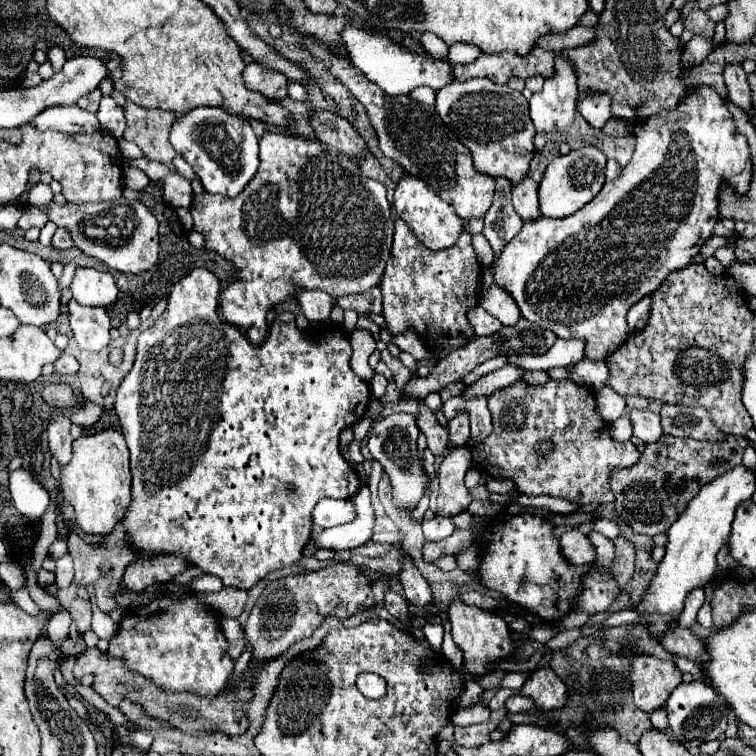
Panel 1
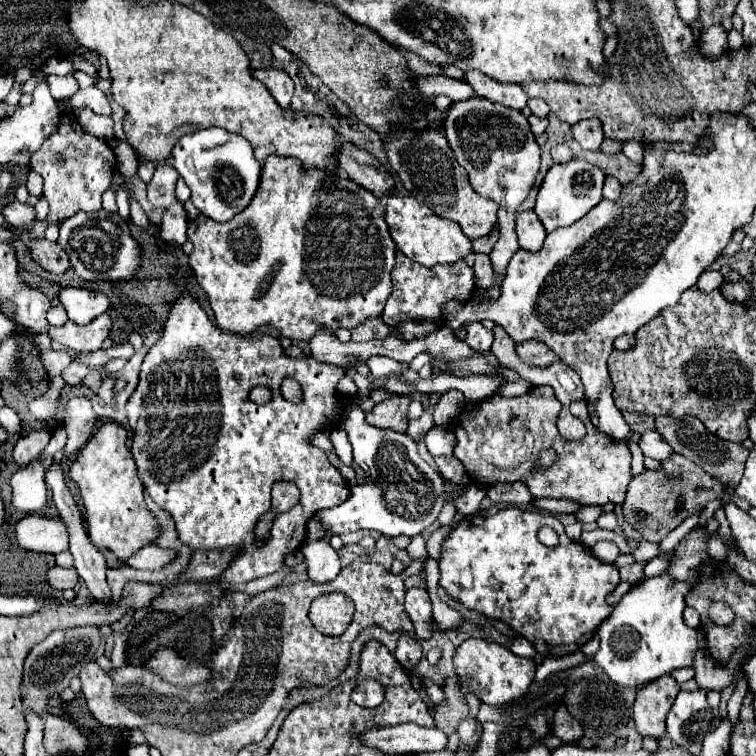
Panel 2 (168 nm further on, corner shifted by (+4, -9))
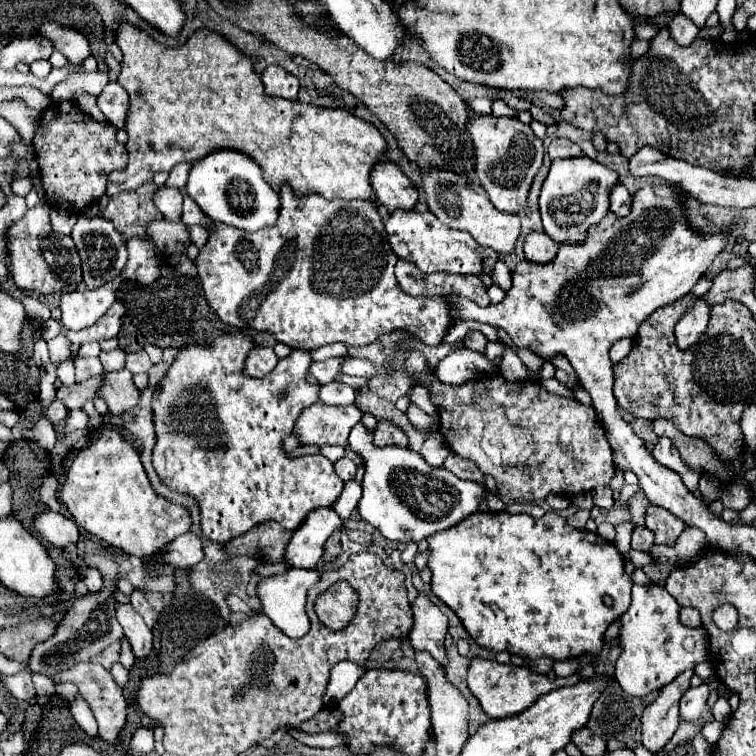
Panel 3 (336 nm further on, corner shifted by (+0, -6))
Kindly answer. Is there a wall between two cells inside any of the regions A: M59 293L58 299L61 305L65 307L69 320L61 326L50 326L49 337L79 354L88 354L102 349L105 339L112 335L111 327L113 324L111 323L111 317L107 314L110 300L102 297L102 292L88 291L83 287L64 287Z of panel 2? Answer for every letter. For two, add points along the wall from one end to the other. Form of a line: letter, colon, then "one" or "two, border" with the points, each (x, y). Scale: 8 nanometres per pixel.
A: two, border (106, 312), (99, 314), (85, 324), (78, 324), (71, 319), (69, 320)

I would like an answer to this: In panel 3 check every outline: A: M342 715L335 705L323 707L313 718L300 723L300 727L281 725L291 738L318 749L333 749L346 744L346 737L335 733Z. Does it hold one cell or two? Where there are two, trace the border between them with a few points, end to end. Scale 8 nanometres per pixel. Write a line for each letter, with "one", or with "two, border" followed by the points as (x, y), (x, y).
A: two, border (298, 728), (312, 734), (327, 730), (334, 731)

